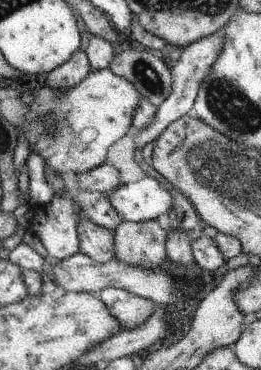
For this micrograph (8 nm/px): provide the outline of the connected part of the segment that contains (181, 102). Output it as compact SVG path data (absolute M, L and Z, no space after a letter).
M223 31L203 37L201 40L195 41L194 44L187 45L180 59L173 63L171 67L172 89L171 94L158 106L157 114L151 123L143 130L138 132L138 136L134 138L135 151L142 149L147 143L154 141L160 137L161 133L173 122L179 120L183 115L192 113L192 109L197 99L197 94L202 84L209 77L214 62L218 57L219 51L223 44Z

